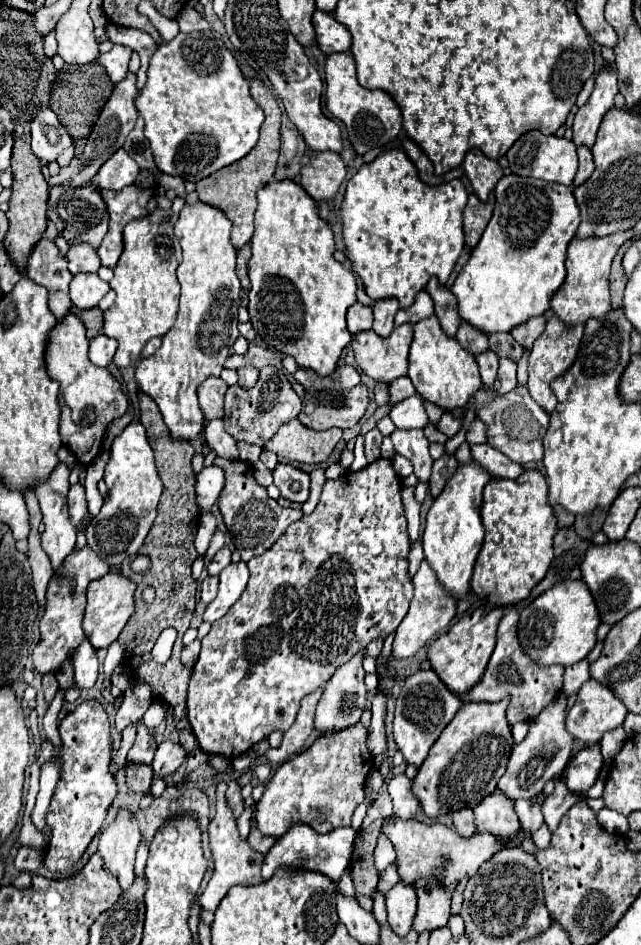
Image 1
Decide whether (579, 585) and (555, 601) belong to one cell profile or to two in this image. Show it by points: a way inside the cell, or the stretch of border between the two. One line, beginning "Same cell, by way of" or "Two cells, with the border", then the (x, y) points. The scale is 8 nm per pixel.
Same cell, by way of (564, 597)

